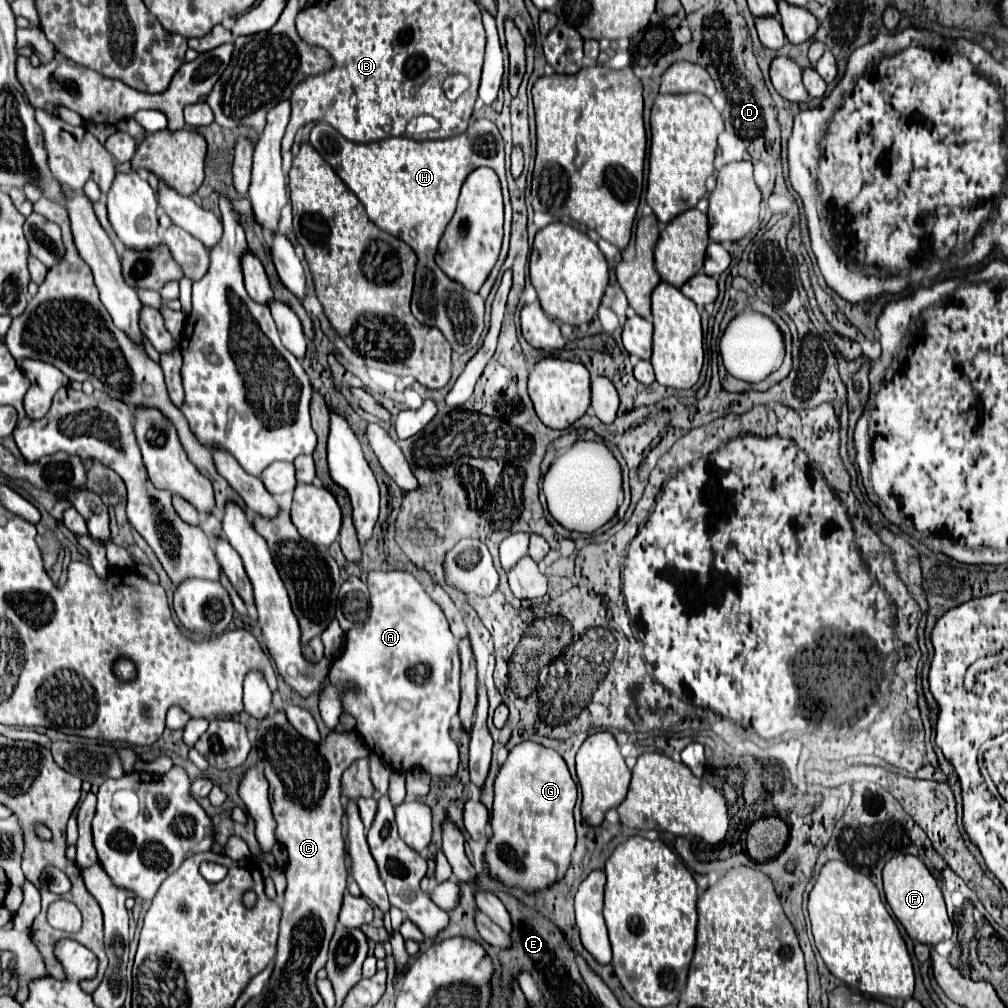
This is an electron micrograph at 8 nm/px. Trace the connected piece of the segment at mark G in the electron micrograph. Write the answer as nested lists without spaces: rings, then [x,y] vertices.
[[[522,742],[514,746],[494,782],[494,806],[490,816],[492,836],[484,850],[484,860],[488,864],[490,876],[504,886],[520,888],[526,894],[546,890],[556,880],[560,880],[570,866],[570,858],[576,844],[576,830],[572,816],[574,804],[576,804],[576,784],[568,772],[564,758],[556,750],[536,742]]]

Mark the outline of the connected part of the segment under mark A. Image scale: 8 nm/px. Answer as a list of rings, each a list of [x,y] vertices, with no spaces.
[[[370,572],[370,616],[368,620],[352,628],[346,634],[346,644],[338,660],[334,660],[330,670],[332,684],[354,684],[356,692],[350,694],[344,712],[356,718],[356,732],[372,752],[376,752],[392,770],[408,772],[412,768],[422,768],[430,776],[454,776],[460,764],[460,754],[456,742],[450,738],[450,722],[458,714],[460,688],[450,680],[452,672],[452,650],[456,648],[456,638],[450,632],[448,620],[440,606],[424,592],[422,584],[408,572]]]

